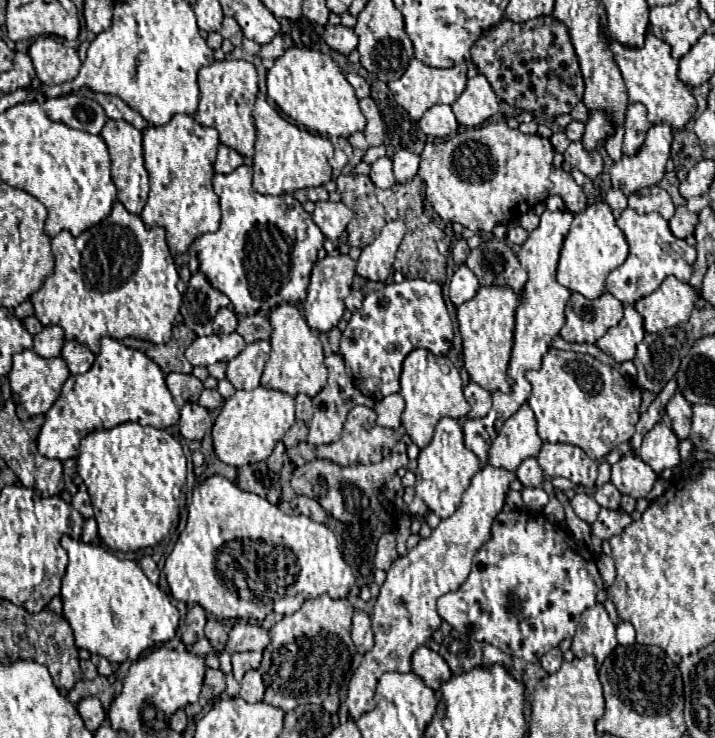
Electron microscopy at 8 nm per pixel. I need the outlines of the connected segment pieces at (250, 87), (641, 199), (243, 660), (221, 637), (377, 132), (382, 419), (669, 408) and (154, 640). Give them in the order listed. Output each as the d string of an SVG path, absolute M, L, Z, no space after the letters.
M224 59L214 61L198 71L200 105L194 119L204 127L214 127L220 133L220 143L238 151L244 157L254 155L254 117L252 107L258 93L258 73L256 67L244 59Z
M658 185L632 193L628 197L628 207L632 207L638 213L652 213L652 211L656 211L664 219L670 219L674 215L674 203L672 203L670 195Z
M252 651L250 653L234 653L232 655L232 667L234 667L236 681L240 681L246 671L258 669L260 667L260 659L262 659L262 653L252 653Z
M210 617L208 623L206 623L206 637L208 637L208 641L212 643L212 647L214 647L216 651L224 651L226 641L228 641L228 633L224 631L222 623L216 621L214 617Z
M364 97L360 99L360 107L362 107L362 113L366 115L368 123L366 123L366 129L364 129L364 135L366 135L366 141L370 145L380 145L384 141L384 121L382 121L382 115L374 103L372 97Z
M394 393L394 395L388 395L384 399L380 399L374 407L378 419L376 423L380 427L390 427L390 429L398 429L400 427L400 417L402 417L402 411L404 411L404 399L400 393Z
M676 393L676 397L672 397L672 401L668 401L666 405L666 413L672 421L672 431L678 435L678 439L688 437L692 421L692 405L680 393Z
M68 535L62 537L62 547L68 553L68 567L62 579L62 603L64 603L64 617L70 623L74 637L76 637L76 647L78 649L88 649L90 653L98 653L106 657L110 663L122 663L126 659L136 661L144 651L158 647L166 641L170 641L176 635L178 629L178 609L170 601L170 597L160 591L156 583L152 583L140 565L136 561L128 559L118 559L110 551L106 551L100 545L90 545L84 541L76 541Z

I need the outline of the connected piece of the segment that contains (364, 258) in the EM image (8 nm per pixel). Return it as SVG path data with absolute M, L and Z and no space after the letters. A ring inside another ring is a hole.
M388 221L380 235L362 249L362 255L356 261L356 273L370 281L386 281L392 273L396 249L400 247L404 233L406 225L402 221Z

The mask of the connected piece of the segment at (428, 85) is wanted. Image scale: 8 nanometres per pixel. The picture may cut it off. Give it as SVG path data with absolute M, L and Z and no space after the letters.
M412 59L410 65L408 65L408 69L406 69L406 73L400 79L390 81L388 87L394 93L396 103L400 107L404 107L414 121L418 121L426 113L426 109L430 109L436 103L448 103L448 105L452 105L460 97L460 93L464 91L464 87L466 87L466 79L468 79L466 73L468 73L466 63L454 65L450 69L436 69L436 67L424 65L418 59Z

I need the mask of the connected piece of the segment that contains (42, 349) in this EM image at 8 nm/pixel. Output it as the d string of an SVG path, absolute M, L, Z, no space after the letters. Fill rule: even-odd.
M58 325L44 327L38 335L34 335L34 351L40 357L58 357L64 347L64 329Z

